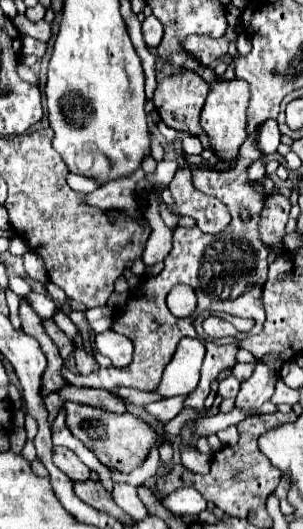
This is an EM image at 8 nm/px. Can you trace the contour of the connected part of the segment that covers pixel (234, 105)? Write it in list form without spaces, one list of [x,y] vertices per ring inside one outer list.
[[[208,66],[202,68],[200,76],[210,84],[210,92],[208,92],[208,98],[206,98],[204,108],[202,108],[200,124],[210,138],[210,144],[214,148],[214,152],[220,158],[234,158],[238,154],[240,146],[246,140],[246,110],[248,110],[248,102],[250,102],[248,82],[244,82],[242,78],[224,80]]]

